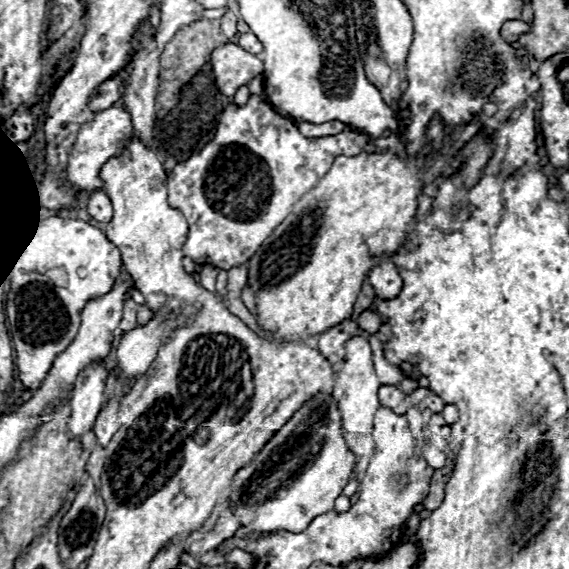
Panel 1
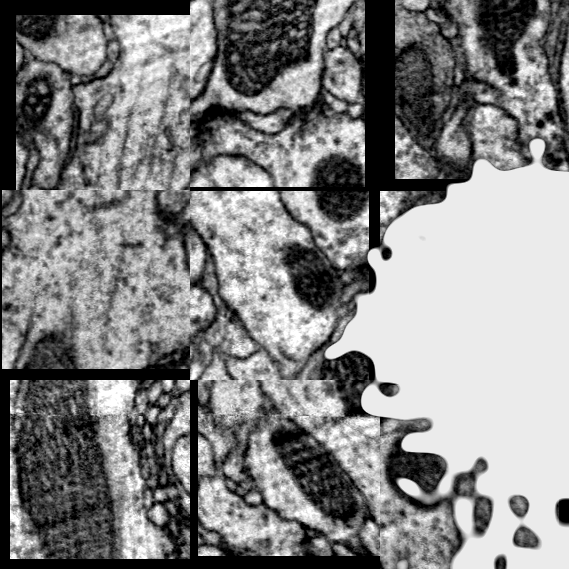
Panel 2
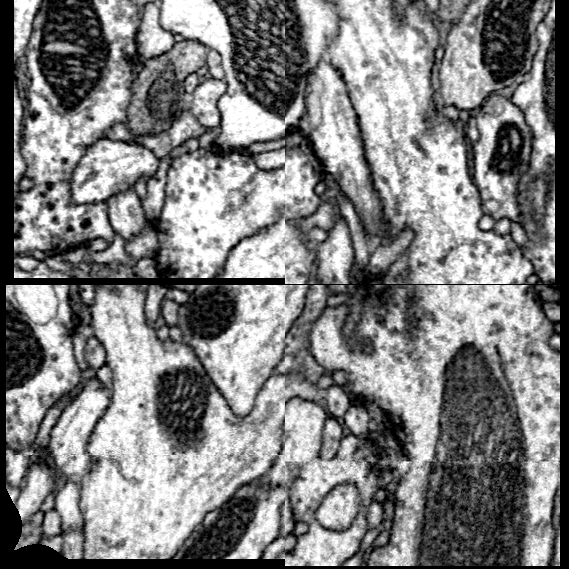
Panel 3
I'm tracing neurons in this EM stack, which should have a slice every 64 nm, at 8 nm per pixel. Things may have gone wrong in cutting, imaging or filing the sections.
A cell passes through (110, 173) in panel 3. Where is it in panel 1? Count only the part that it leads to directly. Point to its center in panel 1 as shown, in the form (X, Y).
(96, 141)

